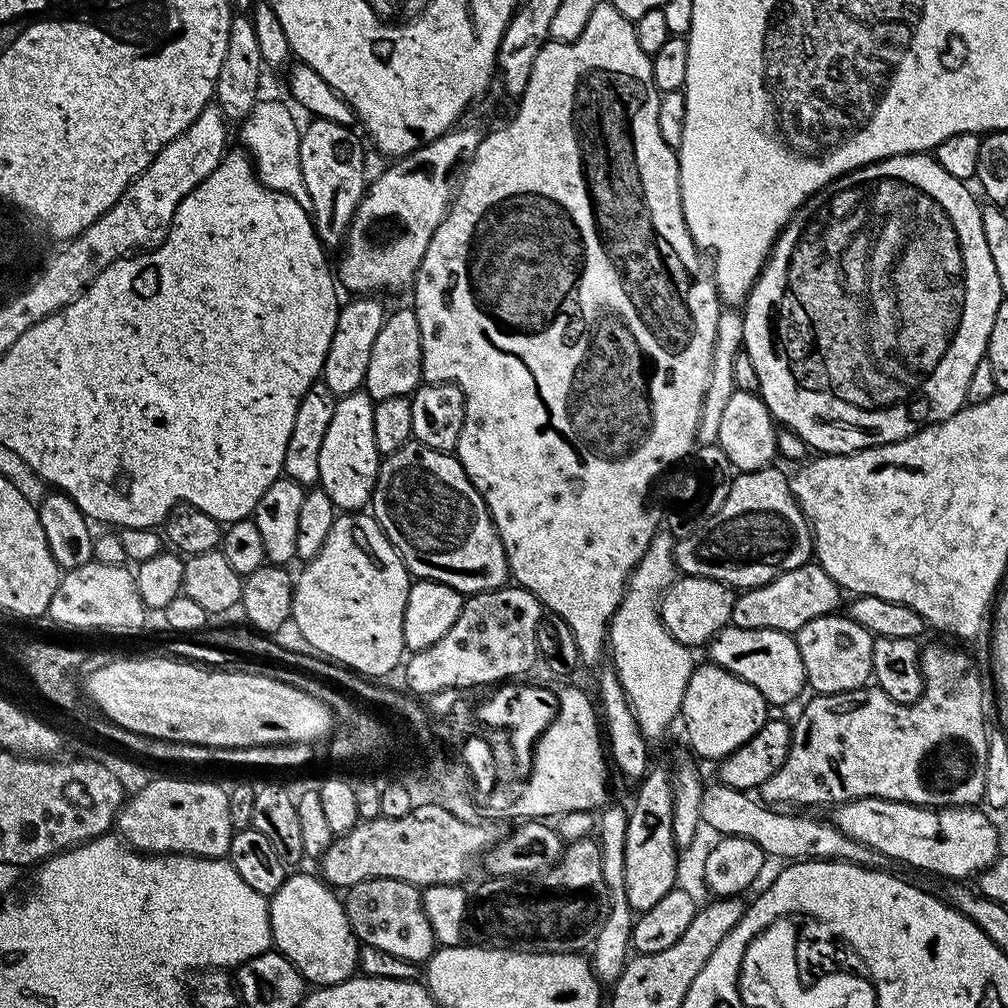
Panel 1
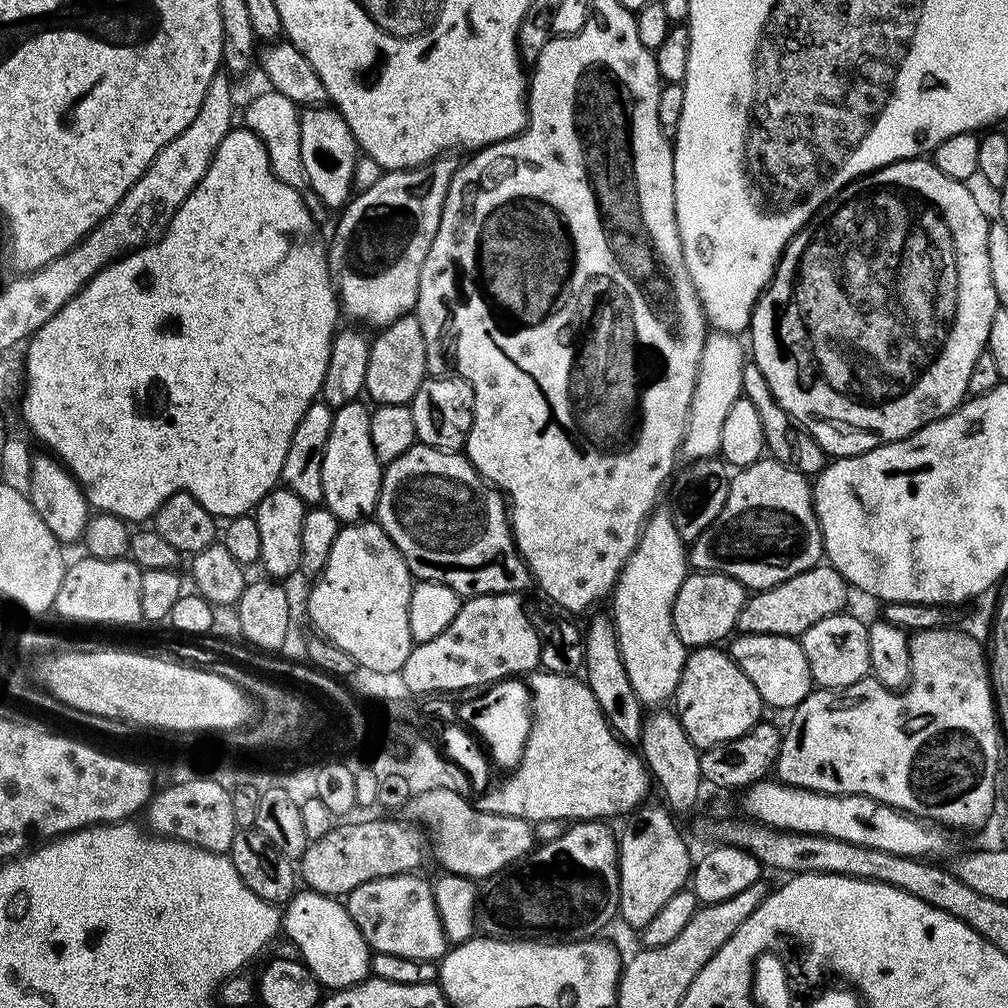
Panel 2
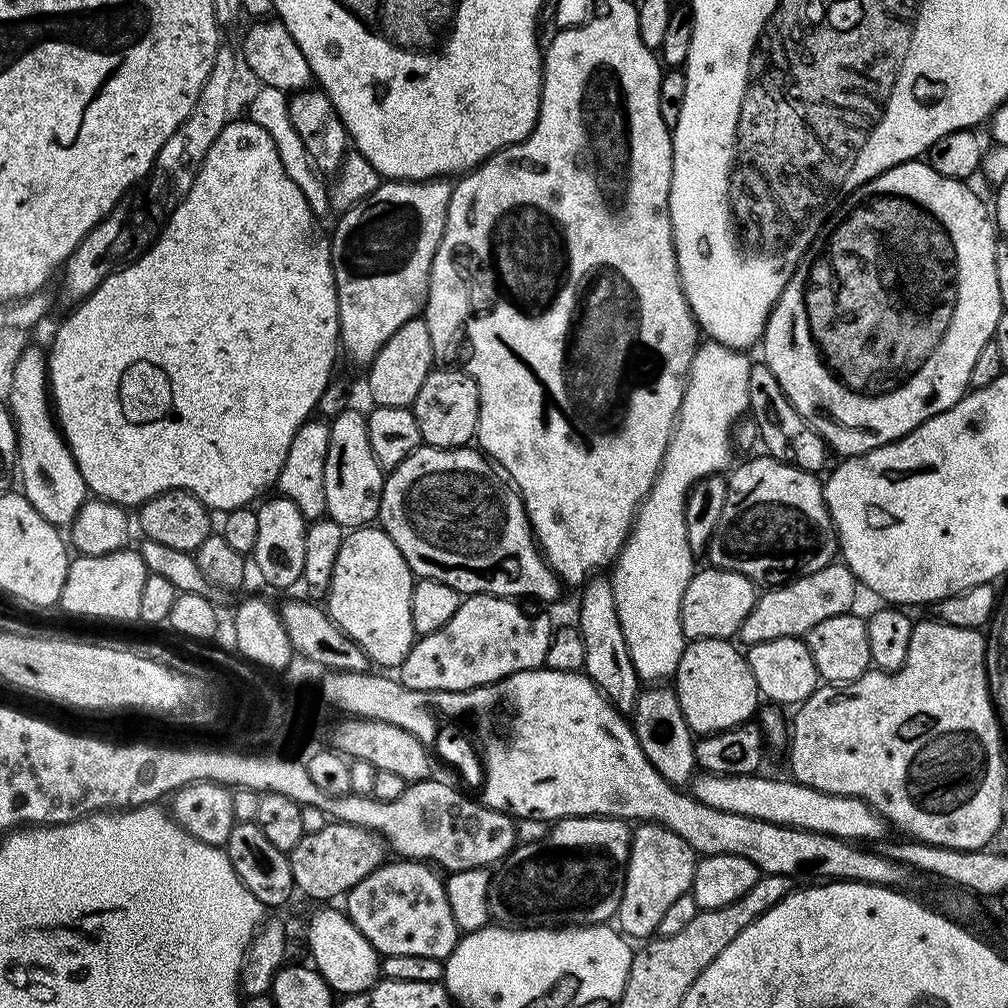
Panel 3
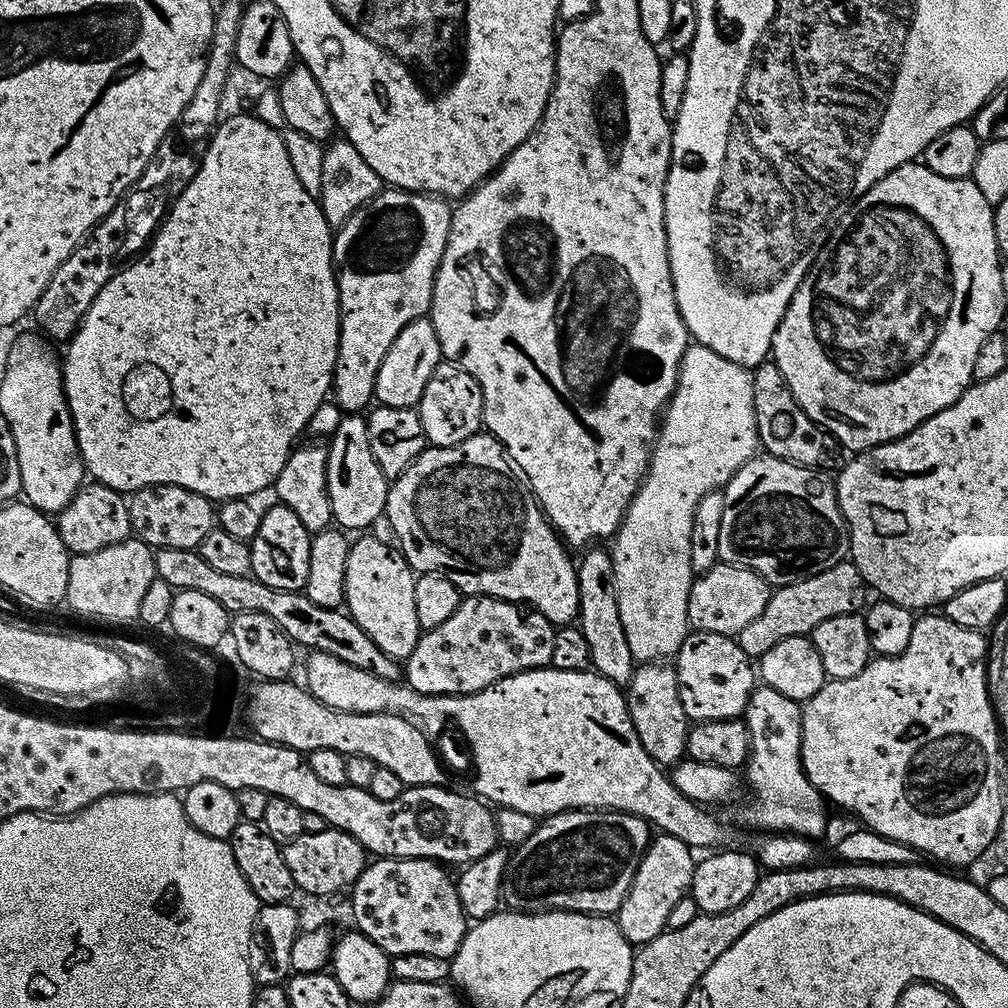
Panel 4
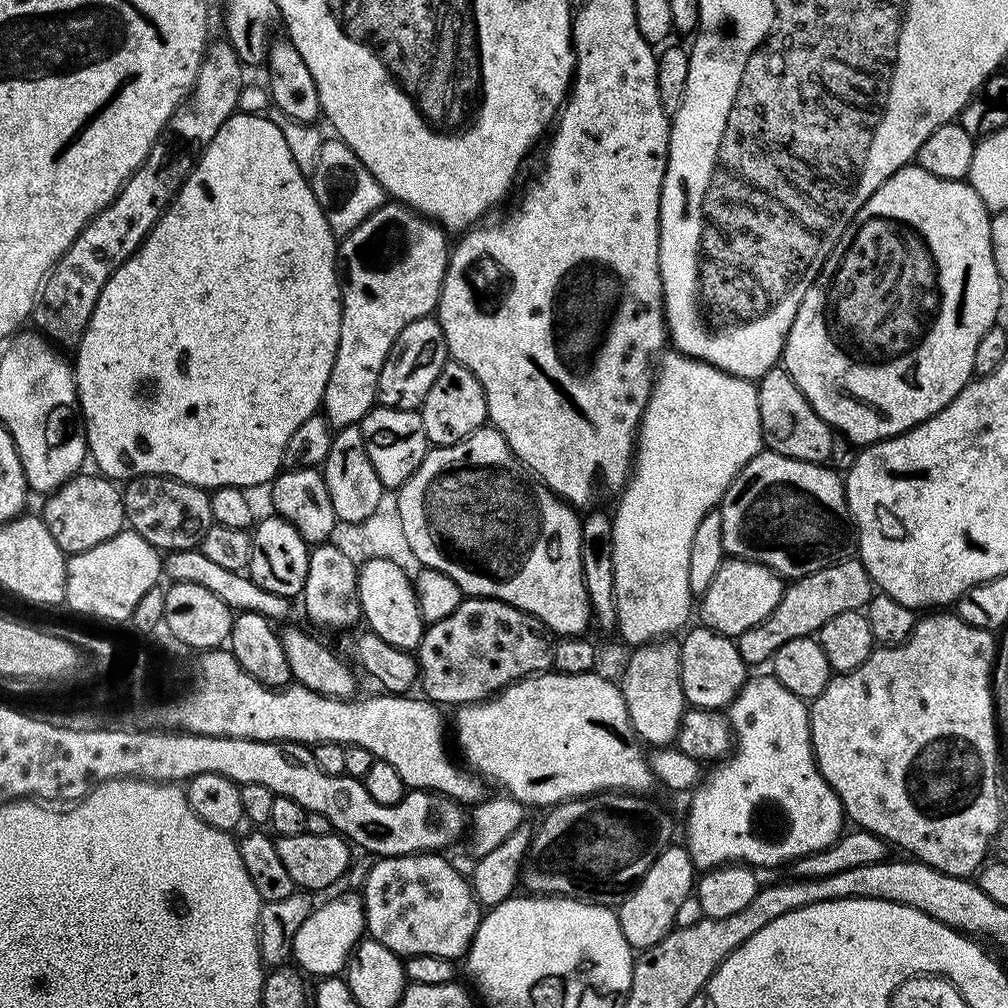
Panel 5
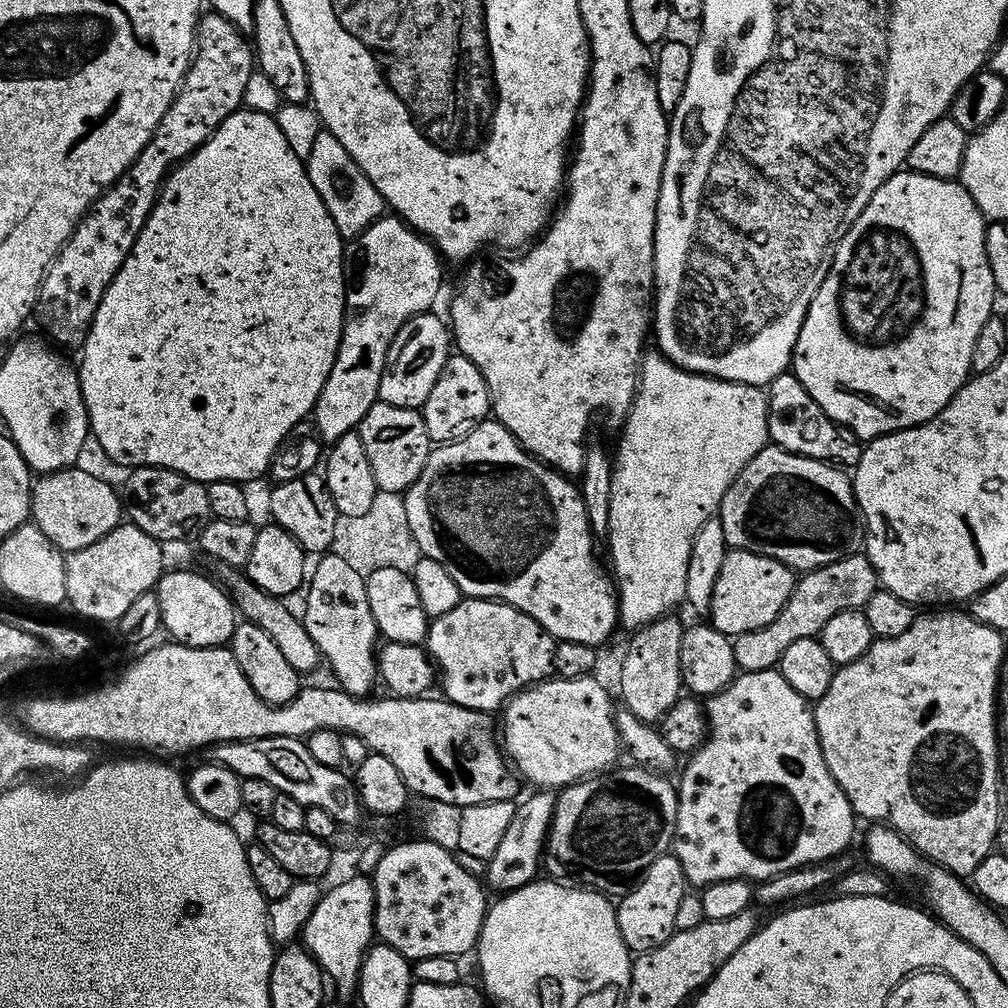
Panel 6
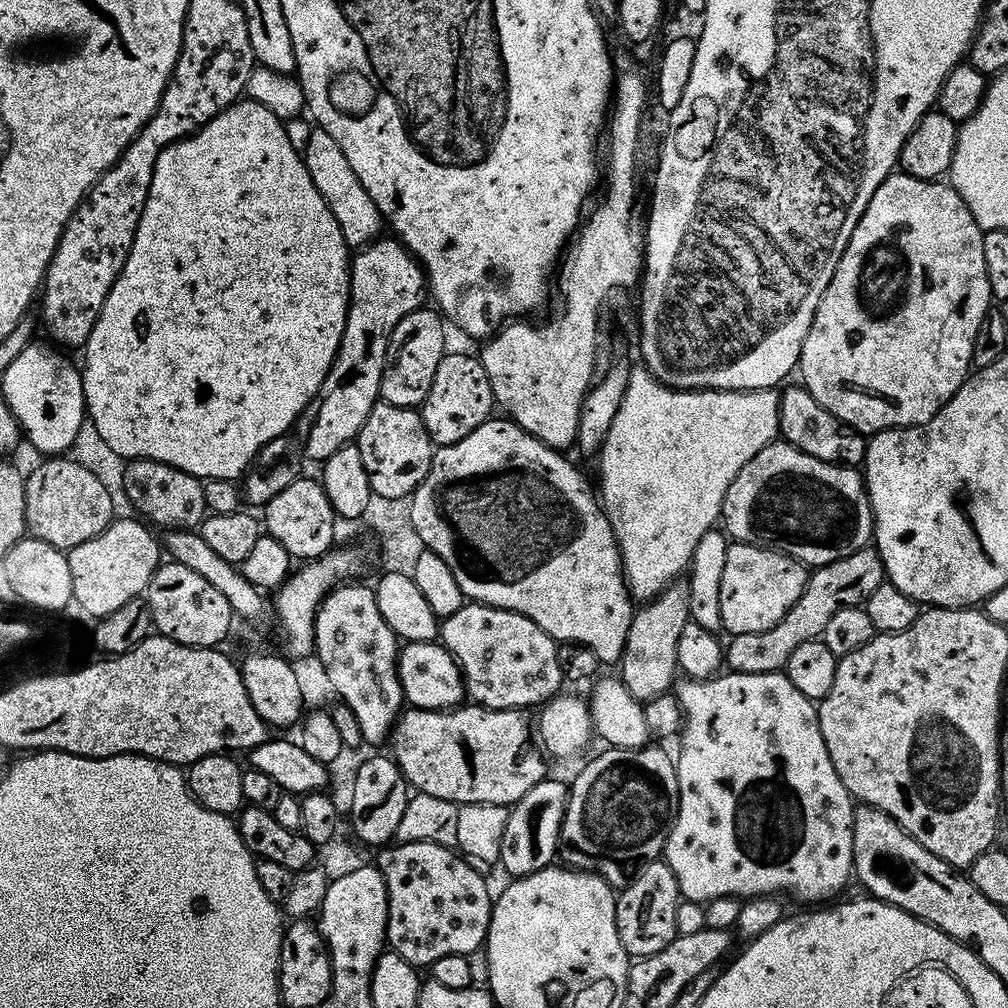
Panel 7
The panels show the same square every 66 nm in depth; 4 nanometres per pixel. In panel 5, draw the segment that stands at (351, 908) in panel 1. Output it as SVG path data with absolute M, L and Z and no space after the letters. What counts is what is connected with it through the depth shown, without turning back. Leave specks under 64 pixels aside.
M417 852L415 856L386 856L375 861L376 865L364 880L364 926L371 939L382 942L401 958L434 954L438 958L455 961L456 956L467 953L482 919L482 905L472 892L467 875L464 876L447 860L447 855Z

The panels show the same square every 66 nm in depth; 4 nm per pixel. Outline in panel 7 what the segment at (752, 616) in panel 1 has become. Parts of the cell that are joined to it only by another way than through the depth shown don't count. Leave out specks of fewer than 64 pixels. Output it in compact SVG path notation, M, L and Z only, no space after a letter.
M872 546L854 550L854 554L846 554L846 558L824 564L809 575L808 586L798 602L794 602L788 613L777 624L770 626L770 630L738 634L727 641L727 667L742 674L766 674L787 669L790 654L794 654L797 646L802 646L802 642L821 639L826 630L826 622L830 622L839 608L846 604L863 605L868 596L878 590L878 586L885 583L885 580L884 563Z

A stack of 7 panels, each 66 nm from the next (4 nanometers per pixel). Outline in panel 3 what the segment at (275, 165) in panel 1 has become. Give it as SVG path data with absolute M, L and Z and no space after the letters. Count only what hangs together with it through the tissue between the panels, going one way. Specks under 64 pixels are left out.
M260 86L257 89L248 104L247 119L262 126L262 130L266 130L270 138L274 138L274 146L278 146L278 158L282 158L282 166L285 167L286 174L290 174L294 186L298 186L298 190L306 194L306 202L310 202L310 210L315 214L317 221L324 222L324 219L334 212L328 197L329 185L325 177L312 165L310 154L306 152L306 145L302 143L302 138L298 138L298 130L294 130L294 122L290 122L289 93L274 90L274 86Z

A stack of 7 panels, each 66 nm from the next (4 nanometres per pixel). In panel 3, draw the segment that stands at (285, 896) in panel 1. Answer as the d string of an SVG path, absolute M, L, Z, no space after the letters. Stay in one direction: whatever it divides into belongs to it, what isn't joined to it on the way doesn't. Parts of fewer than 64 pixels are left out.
M324 906L308 924L308 948L312 951L311 963L326 978L333 993L353 996L368 992L382 976L382 957L375 946L361 934L343 911L335 912Z

